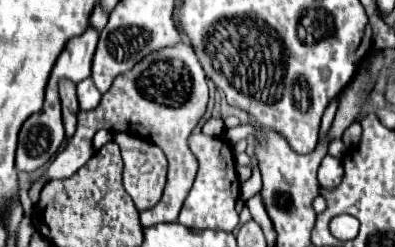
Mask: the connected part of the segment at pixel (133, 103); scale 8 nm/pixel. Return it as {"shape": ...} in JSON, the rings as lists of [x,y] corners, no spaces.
{"shape":[[[189,43],[165,47],[157,53],[151,53],[143,61],[139,61],[131,71],[119,75],[95,109],[79,111],[77,131],[71,137],[69,147],[55,155],[55,159],[45,169],[45,175],[49,181],[71,177],[81,165],[85,165],[93,157],[95,151],[92,141],[99,129],[107,129],[109,133],[123,131],[127,135],[139,135],[159,145],[169,161],[165,193],[155,207],[141,211],[141,225],[147,227],[177,221],[177,215],[199,169],[195,155],[191,153],[191,149],[187,149],[187,137],[193,133],[195,125],[203,117],[207,99],[209,99],[207,77]]]}

